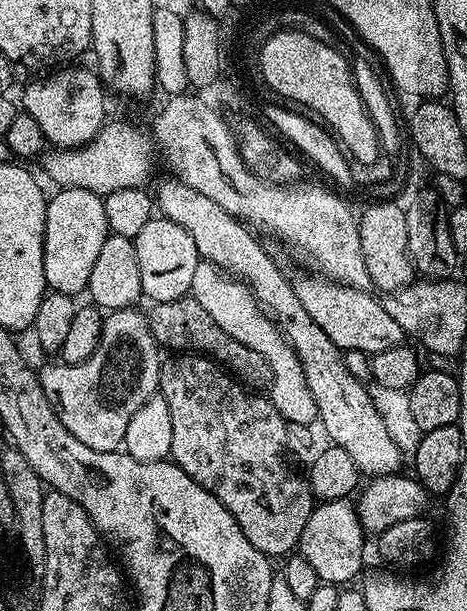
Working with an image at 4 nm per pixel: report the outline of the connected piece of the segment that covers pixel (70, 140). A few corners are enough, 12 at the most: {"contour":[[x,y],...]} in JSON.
{"contour":[[80,65],[34,78],[24,112],[48,144],[77,148],[105,124],[100,76]]}

